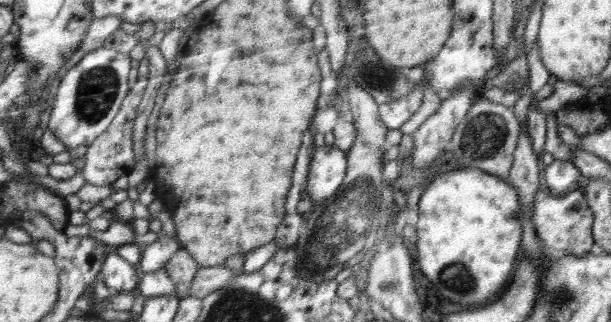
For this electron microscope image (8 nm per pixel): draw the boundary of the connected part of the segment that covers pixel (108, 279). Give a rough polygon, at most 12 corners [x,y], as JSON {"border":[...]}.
{"border":[[108,253],[99,278],[111,291],[137,288],[137,266]]}

